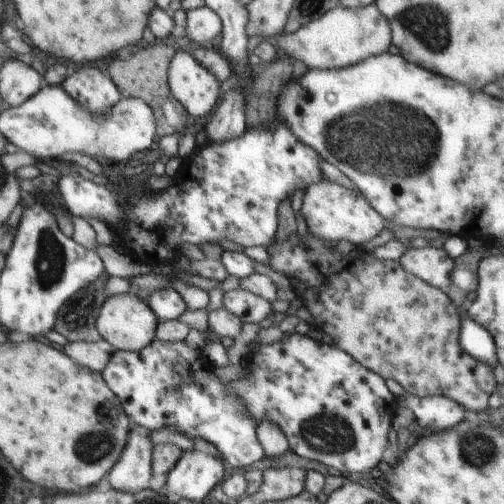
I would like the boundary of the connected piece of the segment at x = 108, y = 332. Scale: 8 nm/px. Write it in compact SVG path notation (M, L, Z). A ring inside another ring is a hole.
M126 292L126 294L105 298L95 324L104 344L110 344L118 351L138 352L156 340L159 320L148 304L133 292Z

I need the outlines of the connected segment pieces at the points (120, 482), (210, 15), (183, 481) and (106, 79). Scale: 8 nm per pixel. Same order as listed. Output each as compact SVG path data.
M131 424L128 440L122 448L120 462L110 470L108 482L112 488L120 492L140 492L148 489L152 480L152 455L154 442L150 440L150 433L140 435L140 426Z
M206 5L186 11L186 26L188 38L204 46L216 45L222 32L220 16Z
M195 448L182 452L180 460L167 474L164 488L178 498L202 502L216 484L223 480L226 465L224 460Z
M82 66L62 82L68 92L90 114L106 114L123 97L111 77L94 66Z

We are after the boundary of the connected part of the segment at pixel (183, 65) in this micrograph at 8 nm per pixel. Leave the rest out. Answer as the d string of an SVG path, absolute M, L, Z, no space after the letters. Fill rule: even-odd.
M184 50L176 51L167 70L168 86L186 110L188 110L191 121L206 118L218 105L220 101L220 84L212 72L208 72L193 55Z

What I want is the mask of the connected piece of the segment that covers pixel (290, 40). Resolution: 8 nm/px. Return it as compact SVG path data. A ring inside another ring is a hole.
M376 1L360 8L338 5L316 20L301 26L294 33L283 33L272 39L279 52L292 60L304 62L309 70L334 70L352 66L370 56L388 51L392 45L392 28L386 16L378 10Z

